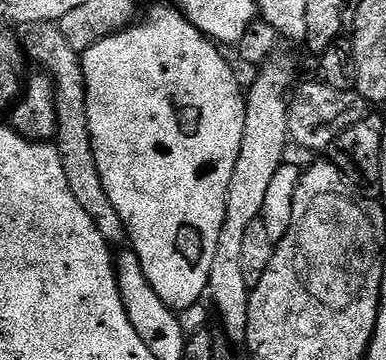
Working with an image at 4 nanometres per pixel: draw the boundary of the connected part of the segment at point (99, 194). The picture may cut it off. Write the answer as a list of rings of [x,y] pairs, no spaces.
[[[32,23],[21,31],[21,46],[28,60],[36,63],[51,78],[55,87],[55,104],[57,105],[57,129],[53,145],[61,157],[61,165],[65,168],[65,178],[69,180],[69,193],[77,197],[77,205],[85,209],[89,221],[97,225],[97,233],[105,237],[108,245],[128,242],[127,230],[117,217],[117,209],[113,209],[113,201],[109,201],[109,193],[105,193],[105,185],[101,185],[101,173],[97,173],[97,157],[93,155],[91,134],[89,133],[89,117],[87,116],[87,86],[80,52],[75,51],[61,37],[61,31],[55,23]]]

